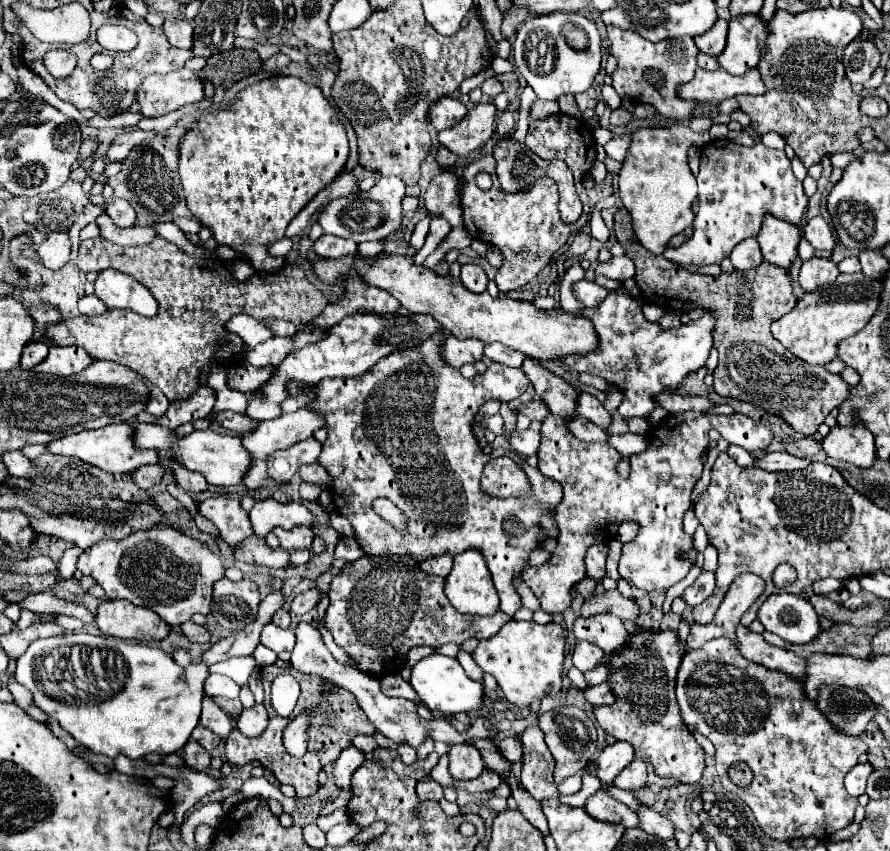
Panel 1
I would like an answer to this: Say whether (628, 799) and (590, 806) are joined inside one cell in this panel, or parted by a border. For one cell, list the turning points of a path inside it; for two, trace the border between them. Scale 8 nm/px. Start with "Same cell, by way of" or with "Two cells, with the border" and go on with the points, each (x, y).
Two cells, with the border (605, 791), (607, 795), (613, 796), (617, 801), (627, 805), (631, 811), (636, 812)

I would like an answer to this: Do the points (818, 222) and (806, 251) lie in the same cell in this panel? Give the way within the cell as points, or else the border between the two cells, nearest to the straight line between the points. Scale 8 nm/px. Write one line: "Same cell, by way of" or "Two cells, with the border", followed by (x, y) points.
Two cells, with the border (802, 238), (807, 239), (807, 241), (809, 241), (809, 243), (815, 249), (818, 249), (820, 251), (832, 250)

